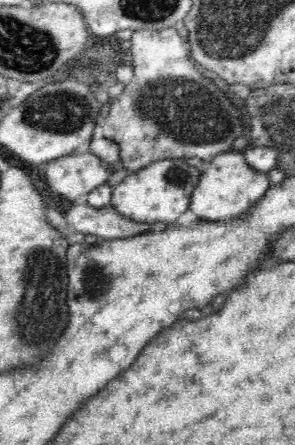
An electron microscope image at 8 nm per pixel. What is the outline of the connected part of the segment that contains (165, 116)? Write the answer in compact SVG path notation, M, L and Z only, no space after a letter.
M173 26L161 30L145 28L133 31L130 41L134 67L131 83L113 99L109 114L102 124L103 138L113 141L119 147L119 160L123 163L123 169L132 173L158 160L186 160L189 157L202 158L207 164L219 152L232 150L233 140L242 136L246 127L243 126L241 113L225 96L226 92L193 68L187 38L181 38Z

